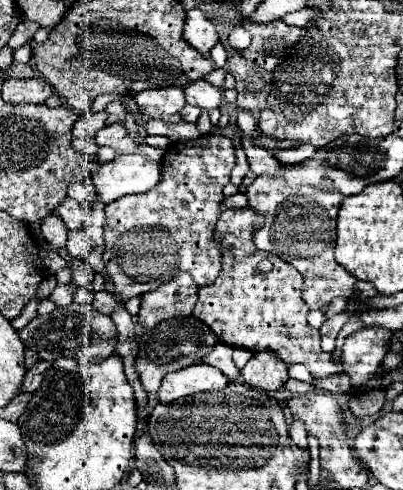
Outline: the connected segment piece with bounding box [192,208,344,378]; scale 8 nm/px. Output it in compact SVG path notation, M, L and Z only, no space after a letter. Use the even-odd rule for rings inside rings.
M238 208L238 210L226 210L219 216L215 226L215 236L220 242L220 250L222 250L222 270L216 278L214 284L204 286L198 290L198 302L194 306L192 316L198 318L200 322L206 322L214 334L220 338L220 342L228 344L228 346L236 346L236 348L246 348L246 350L274 350L278 354L280 360L284 360L286 364L304 364L310 374L314 378L326 378L332 374L342 374L342 362L340 358L334 358L328 352L322 352L320 348L320 334L316 328L312 328L308 324L308 306L302 300L302 276L298 274L298 270L280 260L278 256L270 256L262 250L258 250L252 242L252 232L256 227L261 226L264 219L254 212L252 208ZM264 260L272 262L270 270L262 270L260 264Z

